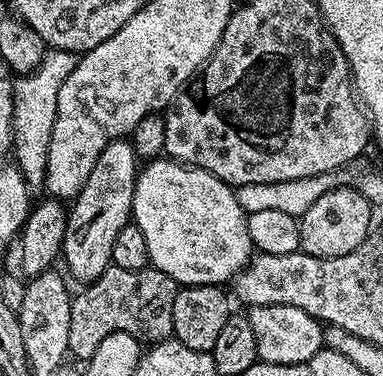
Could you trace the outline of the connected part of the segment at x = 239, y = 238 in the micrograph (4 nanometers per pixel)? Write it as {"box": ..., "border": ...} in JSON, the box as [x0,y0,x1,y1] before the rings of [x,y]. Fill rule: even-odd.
{"box":[132,158,254,286],"border":[[[157,158],[139,169],[132,195],[132,220],[146,238],[149,265],[180,286],[227,285],[254,255],[248,213],[238,206],[233,185],[177,160]]]}

